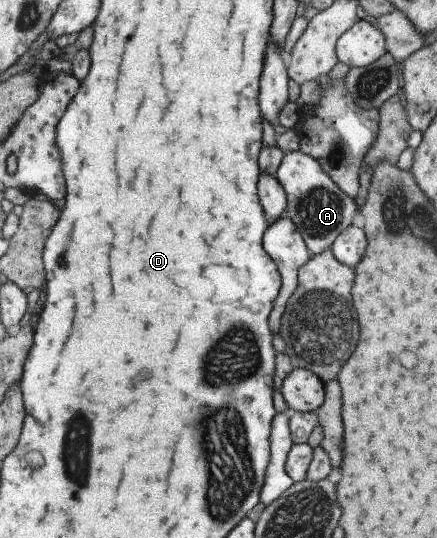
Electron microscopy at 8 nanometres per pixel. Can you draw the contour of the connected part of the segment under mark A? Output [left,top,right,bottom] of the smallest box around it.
[276,149,361,256]

